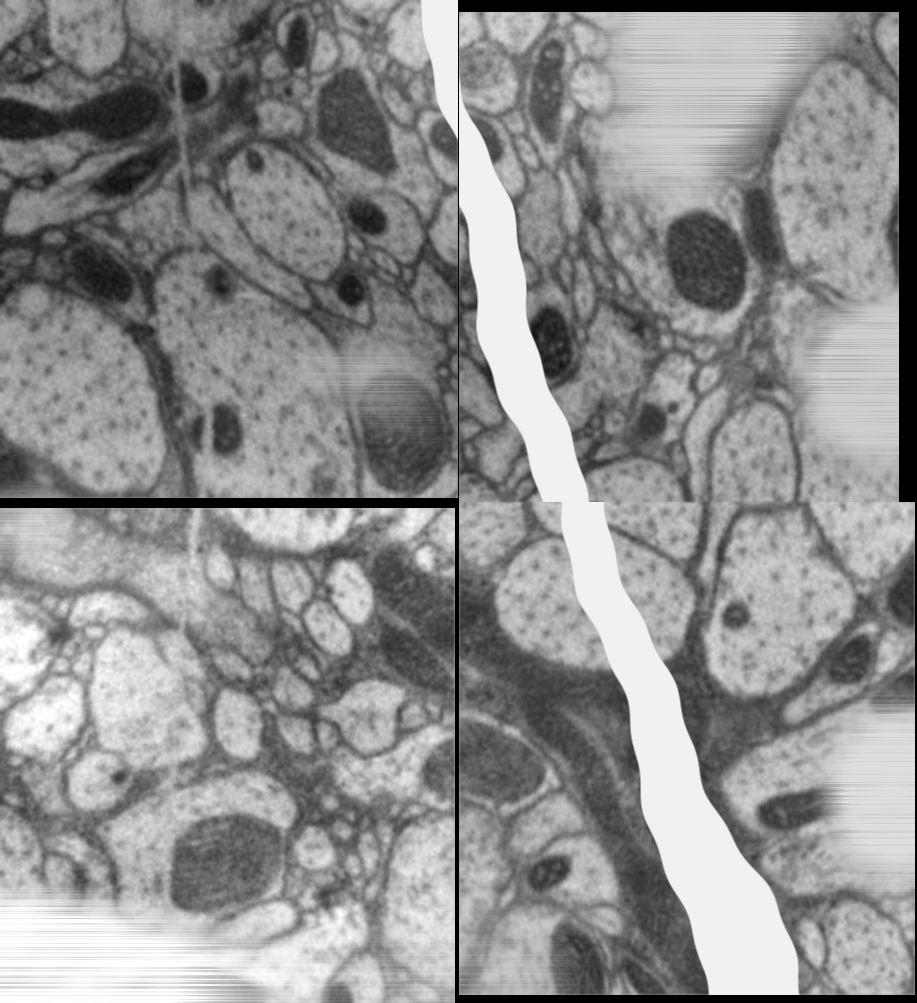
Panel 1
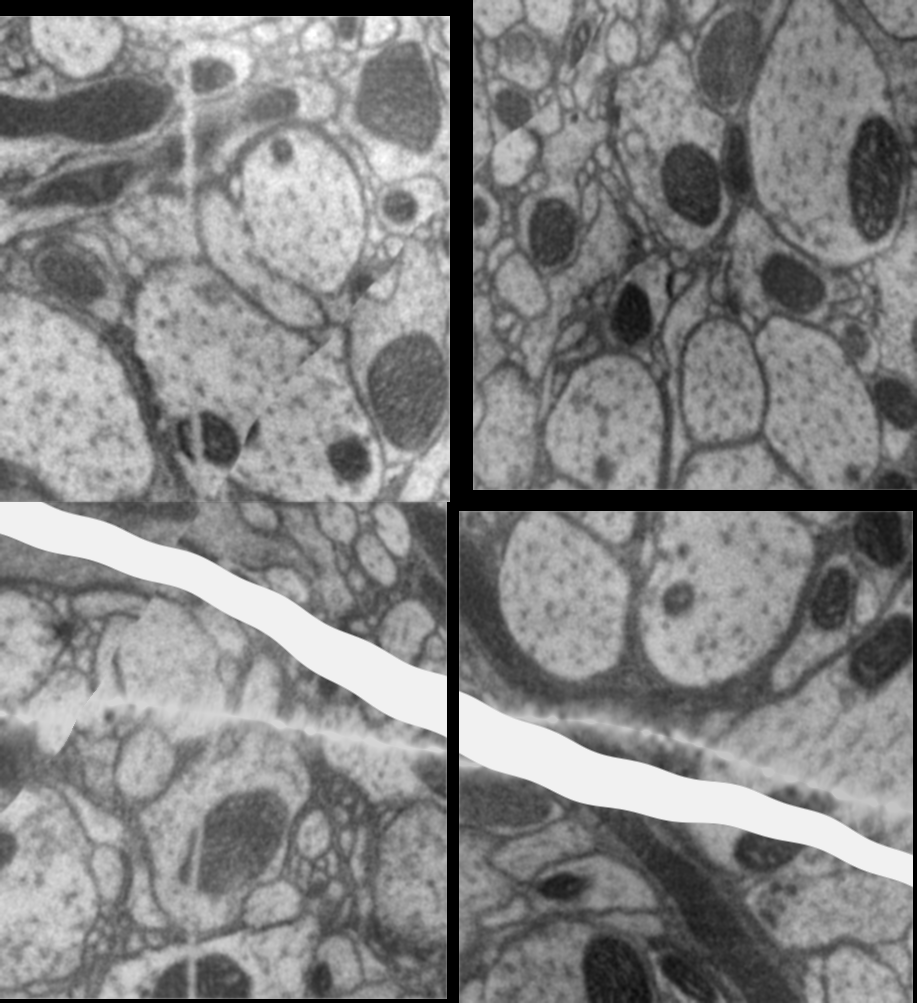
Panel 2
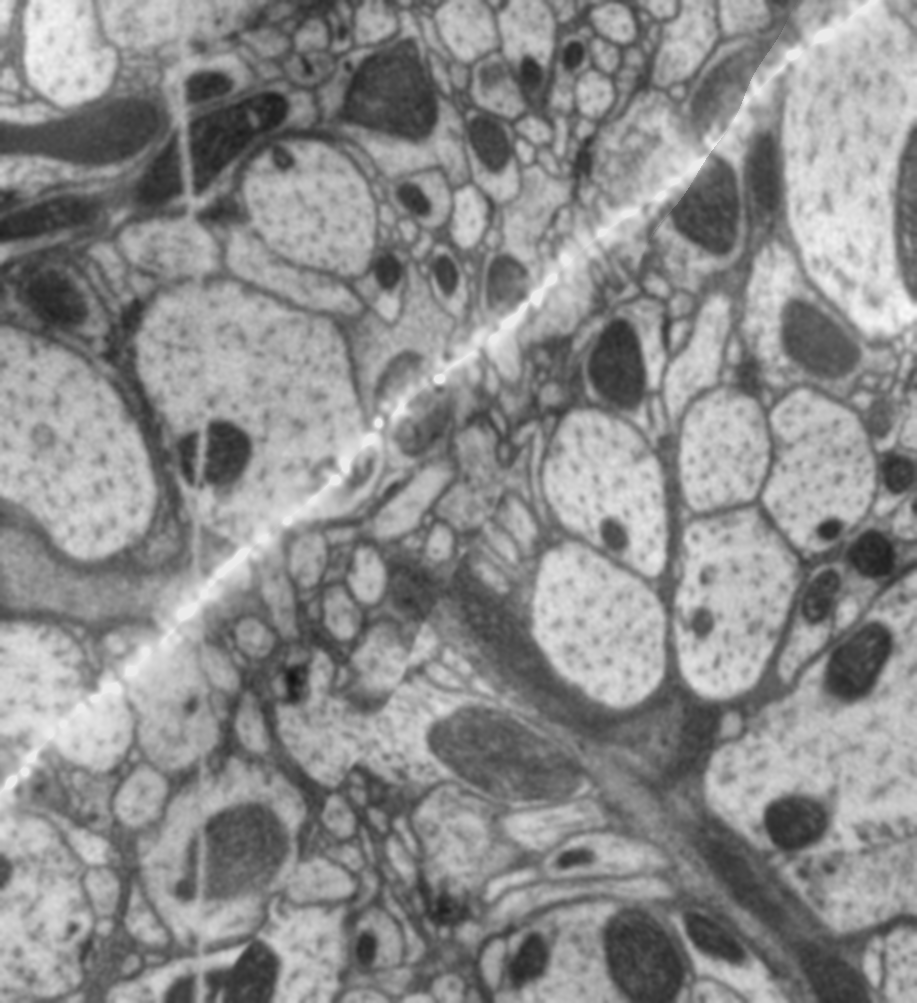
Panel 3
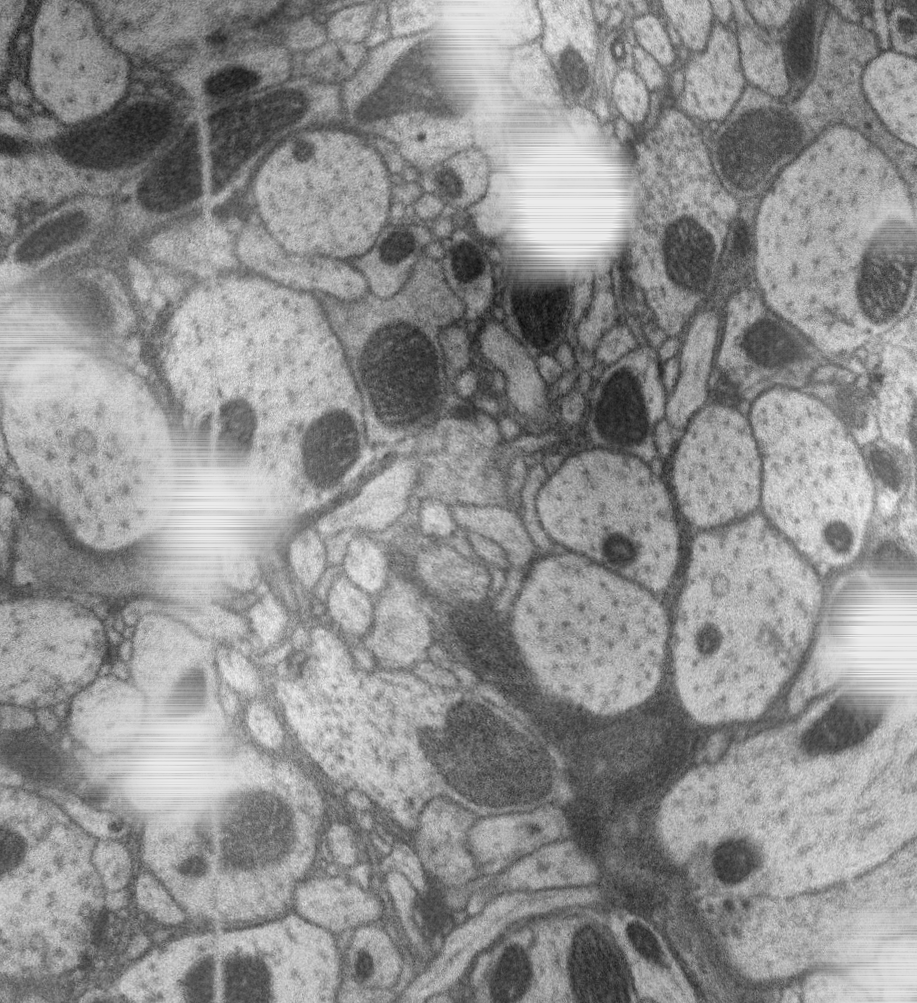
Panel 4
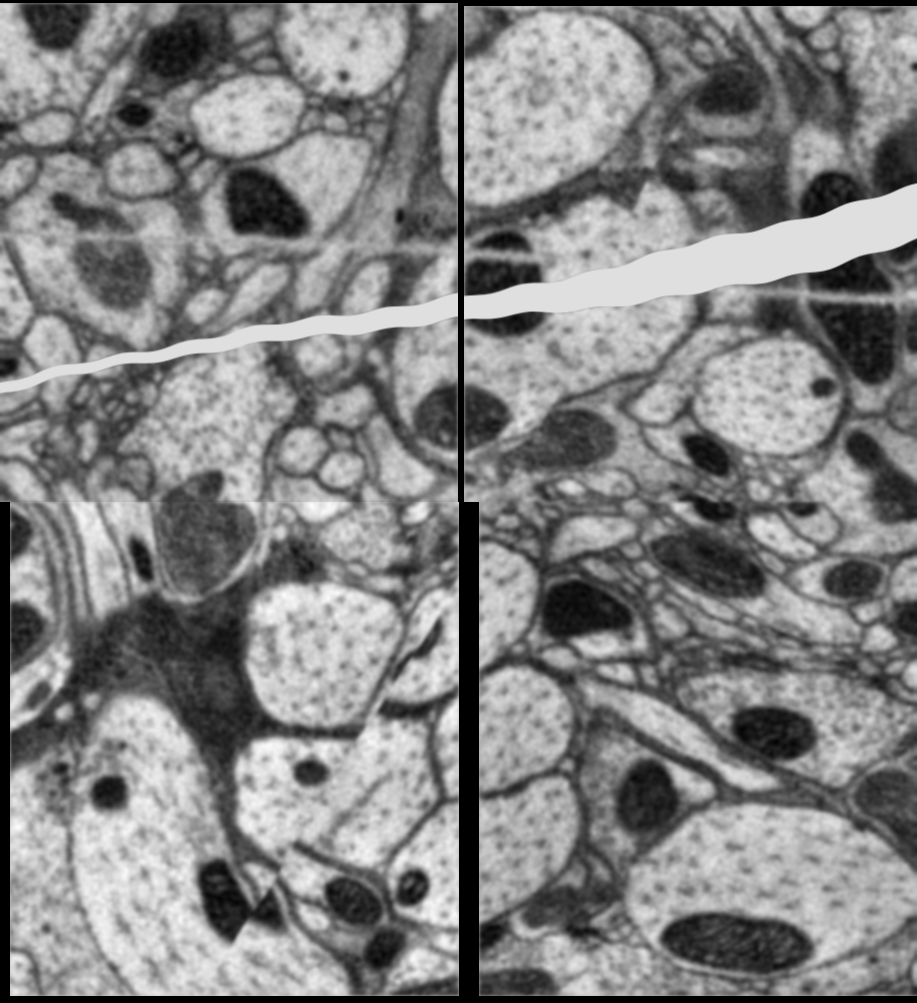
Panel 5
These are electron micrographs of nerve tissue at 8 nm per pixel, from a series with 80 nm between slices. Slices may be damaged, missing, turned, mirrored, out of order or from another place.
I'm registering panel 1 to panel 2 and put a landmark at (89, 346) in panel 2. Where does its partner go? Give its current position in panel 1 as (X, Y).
(113, 339)

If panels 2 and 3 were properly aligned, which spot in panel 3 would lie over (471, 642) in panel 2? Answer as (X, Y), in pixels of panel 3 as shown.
(494, 668)

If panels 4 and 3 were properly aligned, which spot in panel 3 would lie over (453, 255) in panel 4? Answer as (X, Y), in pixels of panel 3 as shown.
(438, 272)

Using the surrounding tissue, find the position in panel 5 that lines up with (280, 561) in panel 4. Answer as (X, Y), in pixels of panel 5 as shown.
(358, 370)

